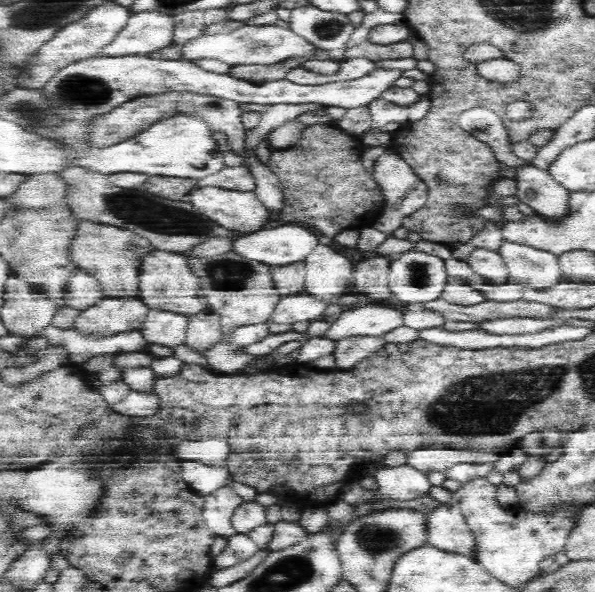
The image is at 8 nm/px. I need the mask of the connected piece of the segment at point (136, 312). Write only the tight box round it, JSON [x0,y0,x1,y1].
[73,298,150,338]

